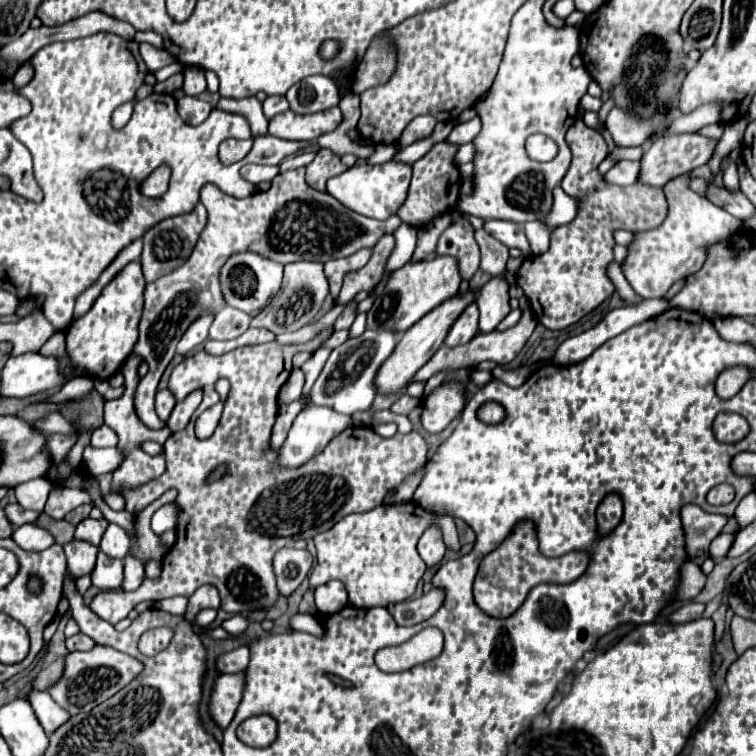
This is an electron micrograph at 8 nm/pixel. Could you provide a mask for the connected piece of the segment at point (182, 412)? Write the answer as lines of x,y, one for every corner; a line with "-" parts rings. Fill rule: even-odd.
193,390
185,400
177,402
169,420
167,420
167,428
171,432
179,432
187,426
191,414
197,410
197,406
201,404
201,398
203,398
203,390

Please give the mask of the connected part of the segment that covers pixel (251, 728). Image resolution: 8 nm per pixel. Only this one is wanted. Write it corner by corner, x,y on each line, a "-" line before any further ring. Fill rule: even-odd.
267,714
248,718
238,727
237,735
249,746
267,747
277,738
277,720

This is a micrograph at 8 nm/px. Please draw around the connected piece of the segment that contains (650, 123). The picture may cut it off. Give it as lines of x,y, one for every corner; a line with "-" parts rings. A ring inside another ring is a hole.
613,108
605,124
617,146
641,146
665,120
667,116
653,116
639,120
629,112

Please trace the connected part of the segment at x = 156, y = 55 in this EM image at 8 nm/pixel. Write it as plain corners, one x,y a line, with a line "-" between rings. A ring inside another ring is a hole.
143,42
139,48
141,48
141,58
143,58
143,62
147,64
147,70
149,70
151,74
157,72
157,70
163,68
163,66
175,62
175,58
173,58
169,52
165,52
163,48
155,48
155,46
149,44
149,42

